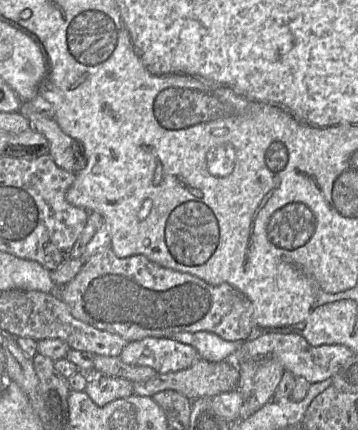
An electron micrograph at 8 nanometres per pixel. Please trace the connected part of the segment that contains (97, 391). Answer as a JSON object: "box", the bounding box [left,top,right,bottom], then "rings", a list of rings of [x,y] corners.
{"box":[84,371,133,407],"rings":[[[95,371],[85,373],[88,375],[88,383],[84,392],[99,407],[133,394],[133,383],[125,378],[98,374]]]}

